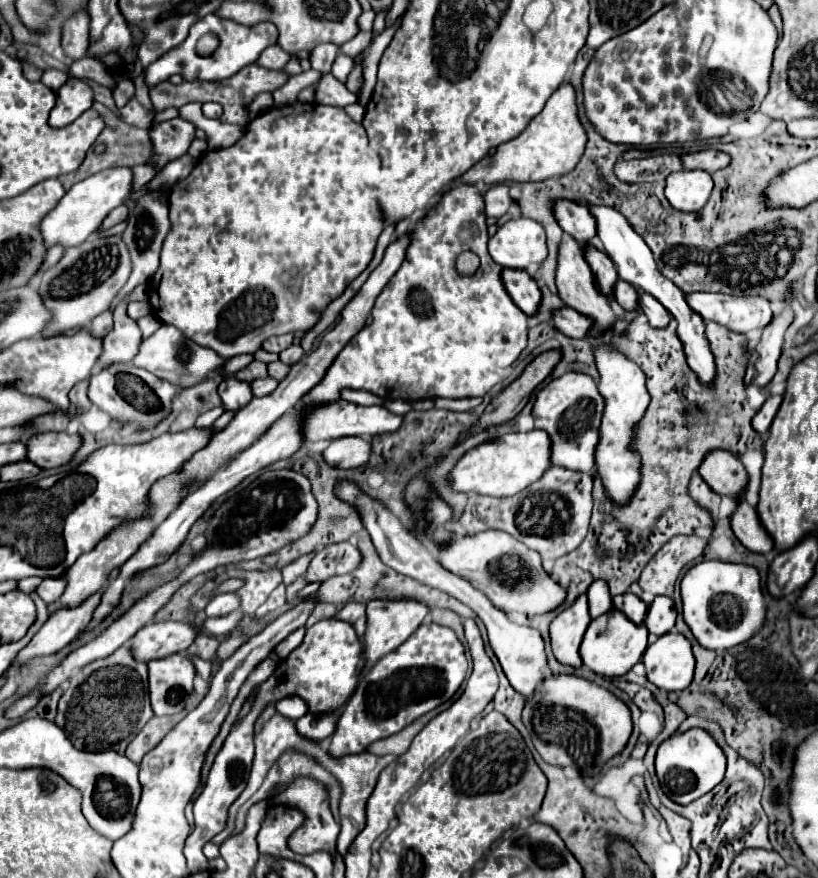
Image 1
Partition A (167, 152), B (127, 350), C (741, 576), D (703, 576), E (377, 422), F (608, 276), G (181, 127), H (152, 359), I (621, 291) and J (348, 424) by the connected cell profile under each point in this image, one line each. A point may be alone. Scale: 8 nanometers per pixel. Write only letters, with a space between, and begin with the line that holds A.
A G
B
C D
E J
F
H
I

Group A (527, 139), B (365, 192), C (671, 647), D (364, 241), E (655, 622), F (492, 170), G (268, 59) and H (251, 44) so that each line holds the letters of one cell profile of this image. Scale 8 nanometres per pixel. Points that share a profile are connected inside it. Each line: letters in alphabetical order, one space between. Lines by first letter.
A F
B D
C
E
G
H

